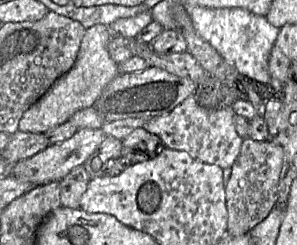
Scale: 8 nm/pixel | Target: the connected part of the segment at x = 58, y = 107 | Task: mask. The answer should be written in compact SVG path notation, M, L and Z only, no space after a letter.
M96 24L85 29L73 66L24 112L18 124L19 131L44 134L68 121L77 111L94 105L103 89L119 74L118 64L107 51L107 44L112 36L109 25Z

